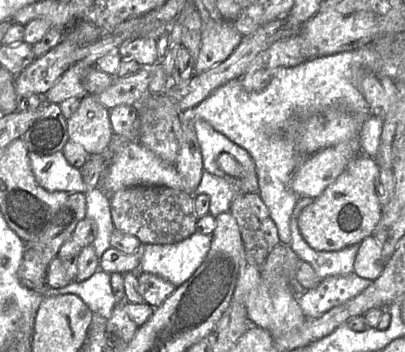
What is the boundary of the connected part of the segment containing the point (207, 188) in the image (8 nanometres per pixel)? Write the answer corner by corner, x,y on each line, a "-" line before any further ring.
203,169
201,181
194,195
208,195
210,198
209,213
216,217
229,211
237,192
224,178

